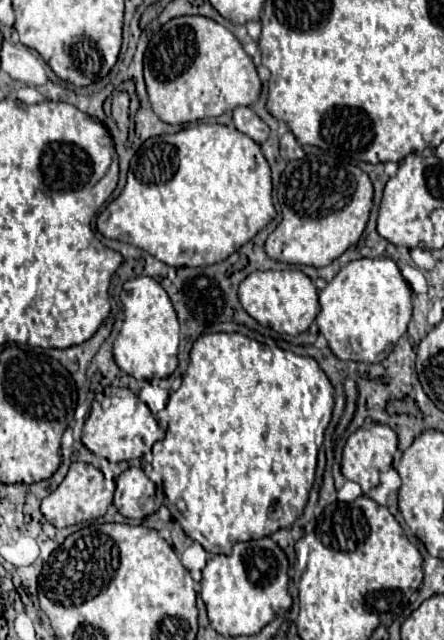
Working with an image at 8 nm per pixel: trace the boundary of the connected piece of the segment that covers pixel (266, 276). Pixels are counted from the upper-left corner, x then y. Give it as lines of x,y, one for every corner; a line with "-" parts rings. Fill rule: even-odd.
299,269
253,271
239,285
239,301
255,321
271,327
277,333
289,335
299,335
307,331
319,313
317,287

